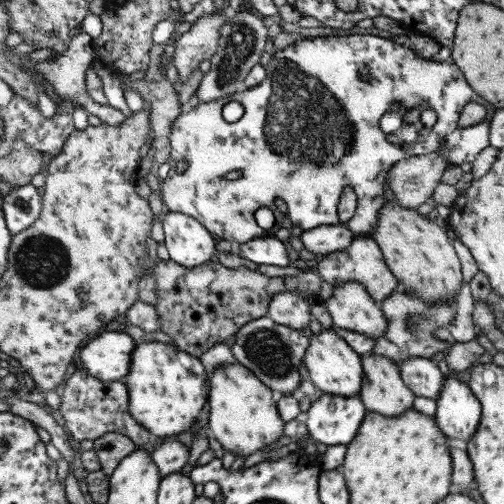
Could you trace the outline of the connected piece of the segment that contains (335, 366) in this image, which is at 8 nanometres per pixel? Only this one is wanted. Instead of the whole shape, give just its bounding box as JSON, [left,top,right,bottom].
[301,327,364,398]

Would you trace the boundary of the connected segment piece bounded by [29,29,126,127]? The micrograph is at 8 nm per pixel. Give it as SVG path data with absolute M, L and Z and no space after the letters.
M79 29L79 33L76 33L69 39L68 48L65 49L61 55L36 63L33 70L29 71L37 77L39 76L42 81L47 82L47 86L51 88L53 94L75 100L75 103L84 108L87 114L95 116L101 122L101 125L111 127L118 126L126 118L120 110L112 108L109 105L102 106L96 104L95 101L87 95L87 91L85 91L85 70L90 67L93 60L95 60L95 58L92 38L82 29Z

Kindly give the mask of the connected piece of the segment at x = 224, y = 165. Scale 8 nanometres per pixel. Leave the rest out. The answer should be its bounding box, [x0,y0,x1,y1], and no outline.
[160,34,496,245]

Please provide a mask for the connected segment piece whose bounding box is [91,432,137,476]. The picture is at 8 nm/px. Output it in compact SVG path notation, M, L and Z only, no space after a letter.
M105 432L99 438L92 440L91 451L97 455L101 472L108 476L119 464L121 458L131 454L137 445L126 436L116 432Z

